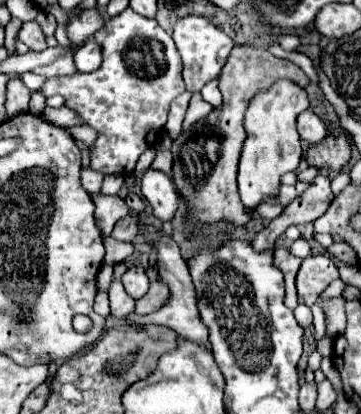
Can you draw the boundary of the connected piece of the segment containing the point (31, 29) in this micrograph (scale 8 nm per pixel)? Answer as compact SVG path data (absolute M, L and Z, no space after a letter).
M25 22L17 34L17 38L29 46L29 50L45 50L47 44L45 44L45 36L39 28L37 22Z

